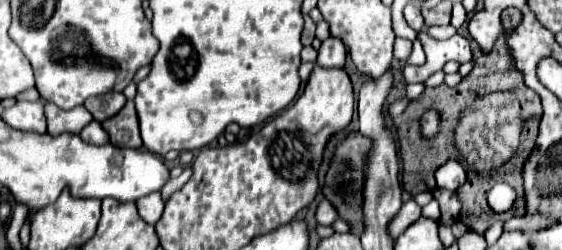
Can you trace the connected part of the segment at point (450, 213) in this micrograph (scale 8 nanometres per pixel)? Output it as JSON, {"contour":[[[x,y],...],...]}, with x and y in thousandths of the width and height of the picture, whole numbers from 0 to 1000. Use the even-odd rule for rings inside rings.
{"contour":[[[772,756],[769,772],[783,804],[783,828],[790,844],[790,860],[783,868],[783,884],[811,884],[815,844],[819,844],[819,804],[815,804],[811,772],[801,772],[794,756]]]}

